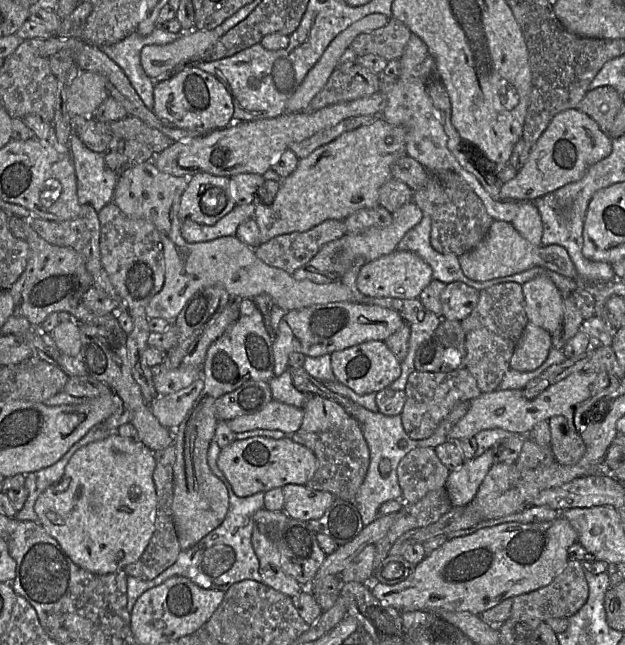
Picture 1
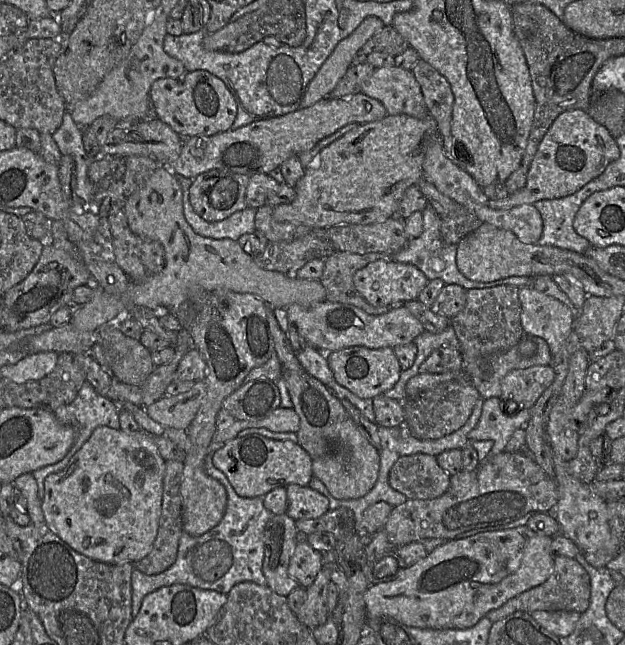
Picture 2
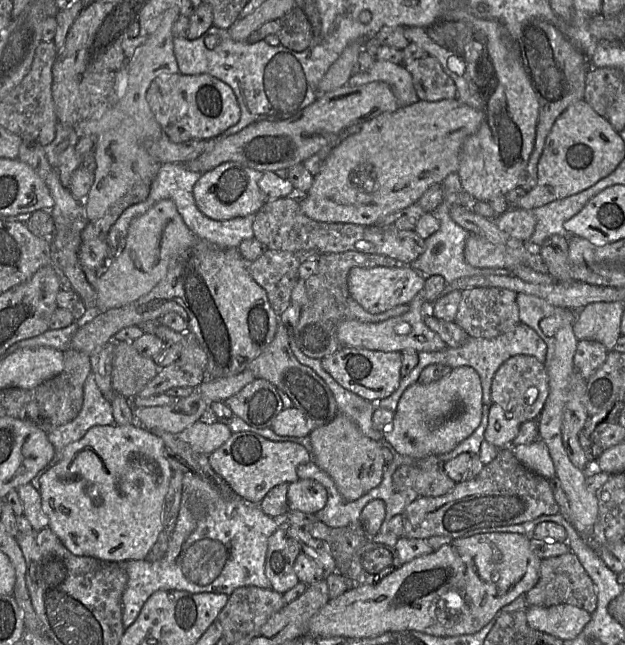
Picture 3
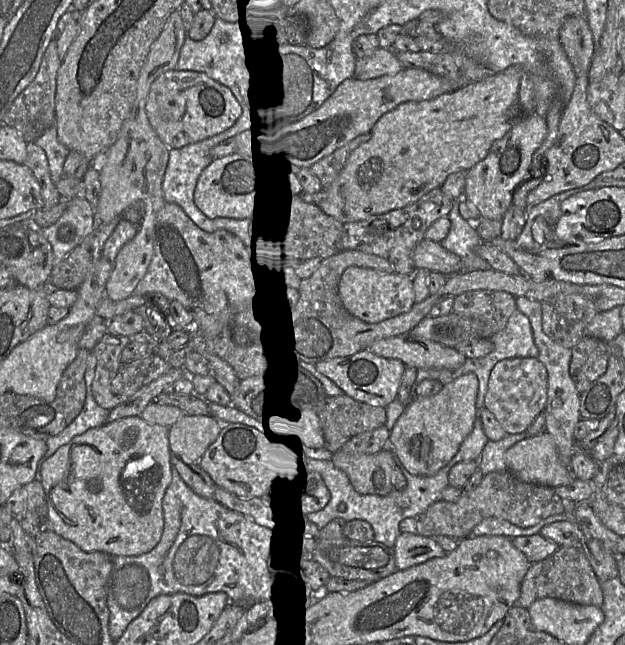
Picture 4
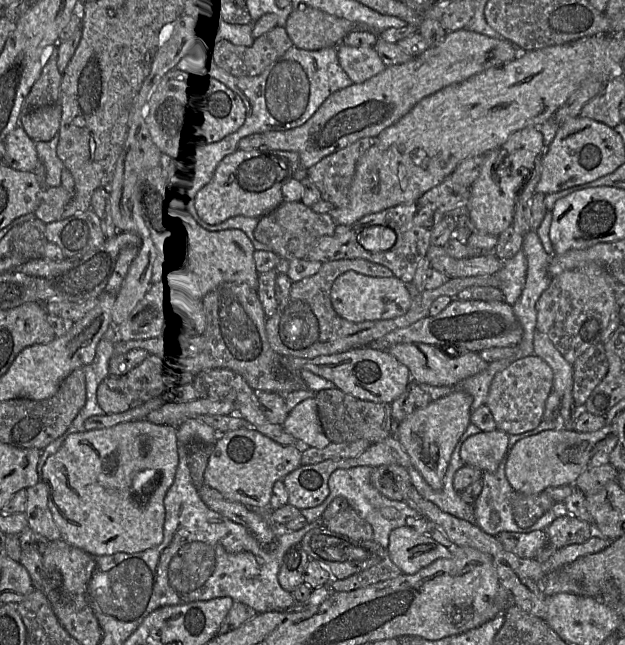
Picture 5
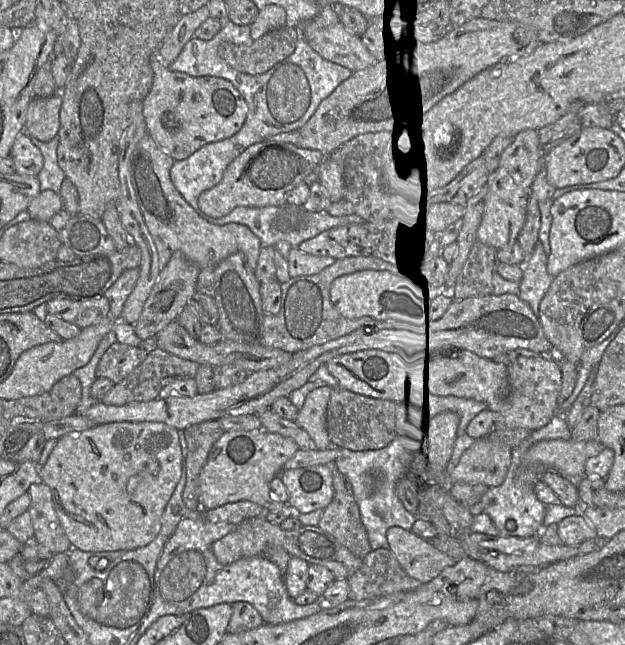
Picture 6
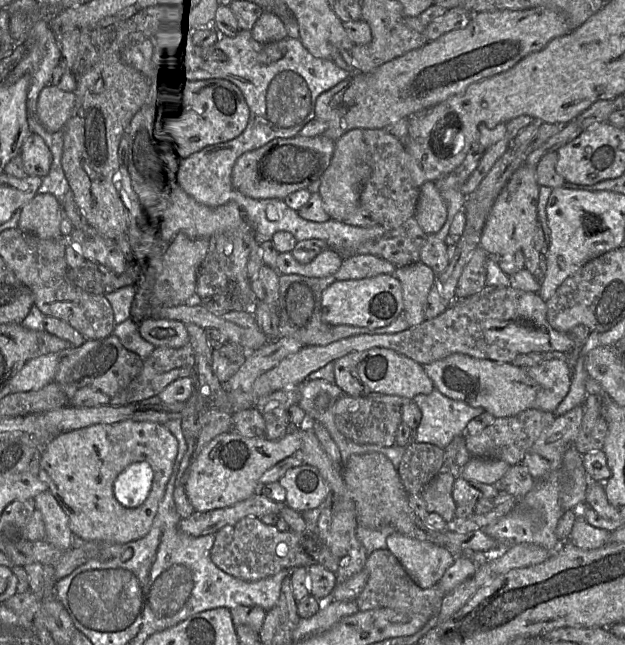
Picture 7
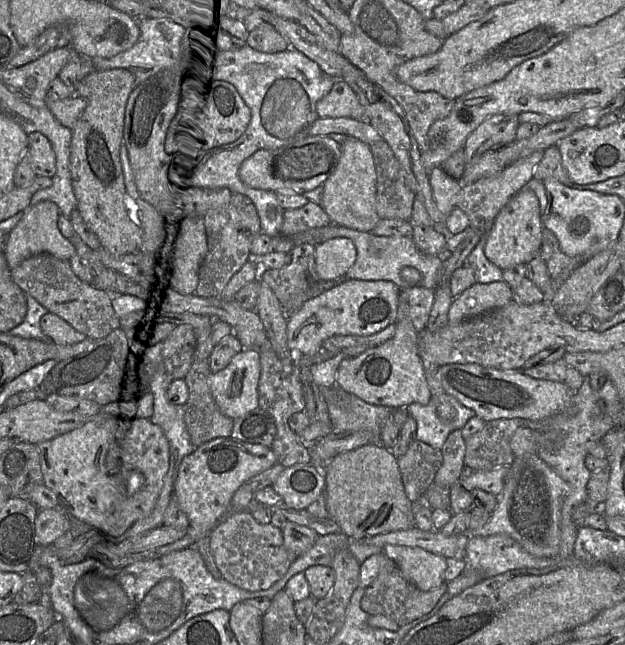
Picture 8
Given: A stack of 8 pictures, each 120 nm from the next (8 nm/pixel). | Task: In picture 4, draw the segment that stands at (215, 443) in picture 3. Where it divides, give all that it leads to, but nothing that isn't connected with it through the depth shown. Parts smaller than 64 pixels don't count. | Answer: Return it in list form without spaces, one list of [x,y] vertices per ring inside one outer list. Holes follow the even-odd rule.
[[[182,416],[169,428],[170,451],[187,464],[199,465],[221,429],[222,423],[212,416]]]

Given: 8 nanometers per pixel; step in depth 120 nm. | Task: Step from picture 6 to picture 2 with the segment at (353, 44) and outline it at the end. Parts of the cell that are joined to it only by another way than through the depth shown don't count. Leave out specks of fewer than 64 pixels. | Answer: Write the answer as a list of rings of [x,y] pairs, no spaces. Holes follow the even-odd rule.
[[[377,68],[363,83],[361,92],[381,102],[387,115],[405,114],[419,119],[429,115],[421,88],[410,70]]]

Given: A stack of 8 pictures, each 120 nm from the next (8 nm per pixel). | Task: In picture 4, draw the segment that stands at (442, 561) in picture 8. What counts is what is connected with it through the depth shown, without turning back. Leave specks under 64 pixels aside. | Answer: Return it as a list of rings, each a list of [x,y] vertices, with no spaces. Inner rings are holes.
[[[400,533],[393,546],[397,570],[406,570],[435,557],[443,557],[445,550],[431,537]]]

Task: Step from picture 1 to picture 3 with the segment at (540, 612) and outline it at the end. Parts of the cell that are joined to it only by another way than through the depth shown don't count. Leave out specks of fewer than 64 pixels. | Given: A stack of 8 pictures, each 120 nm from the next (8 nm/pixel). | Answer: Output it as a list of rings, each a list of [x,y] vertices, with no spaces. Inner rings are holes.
[[[572,551],[541,560],[537,584],[526,594],[528,606],[550,607],[570,604],[592,614],[597,607],[597,593],[593,580]]]

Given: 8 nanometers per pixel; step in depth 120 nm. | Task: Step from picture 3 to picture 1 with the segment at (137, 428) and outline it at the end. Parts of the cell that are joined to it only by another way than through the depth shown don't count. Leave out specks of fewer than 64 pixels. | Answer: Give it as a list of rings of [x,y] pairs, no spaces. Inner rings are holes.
[[[117,433],[91,442],[73,454],[62,478],[45,489],[36,500],[34,510],[38,522],[80,568],[99,575],[125,569],[140,559],[155,530],[155,466],[154,452],[142,442],[135,442]]]

